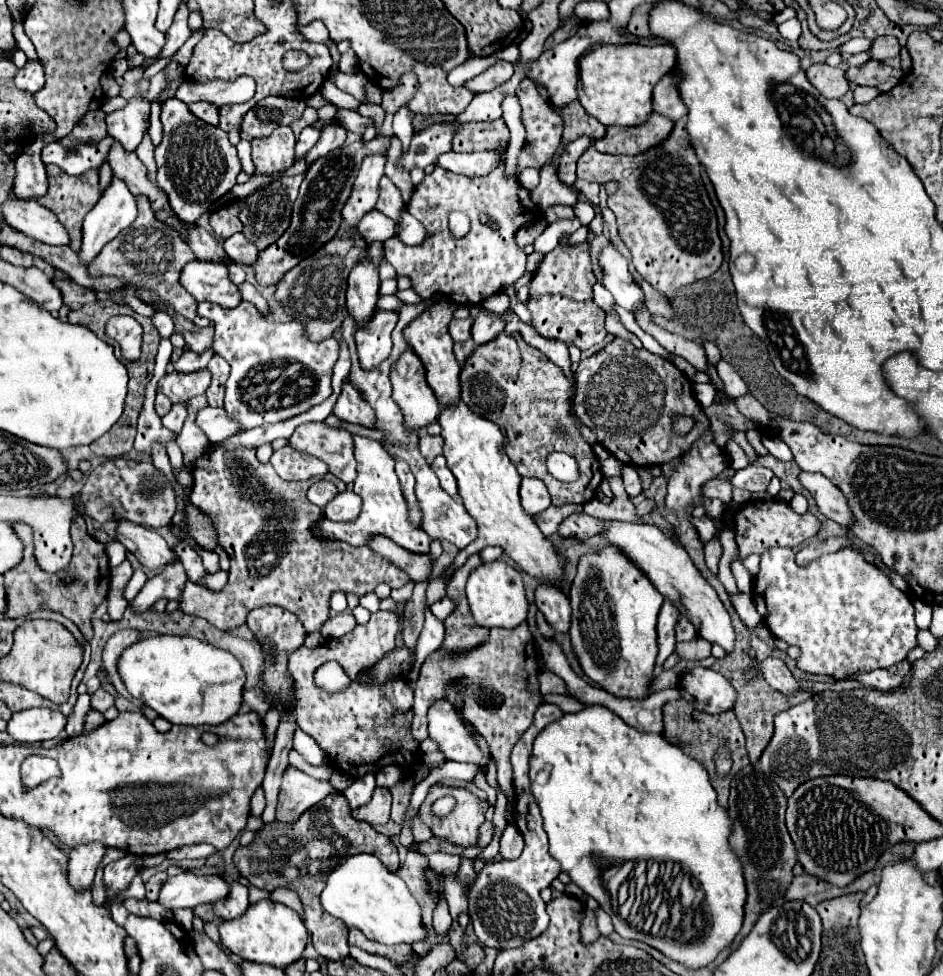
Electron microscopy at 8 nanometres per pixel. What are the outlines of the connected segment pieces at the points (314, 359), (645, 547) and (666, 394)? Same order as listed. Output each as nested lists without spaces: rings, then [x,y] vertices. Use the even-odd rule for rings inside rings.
[[[242,301],[236,309],[200,303],[198,315],[214,323],[212,349],[232,367],[226,381],[224,409],[230,417],[236,417],[244,429],[290,419],[330,397],[332,367],[338,359],[338,343],[334,337],[318,343],[310,341],[298,319],[288,323],[268,321],[248,301]]]
[[[604,521],[606,531],[602,537],[610,543],[622,549],[654,583],[654,587],[684,615],[696,629],[696,633],[710,641],[720,645],[726,653],[734,651],[736,633],[730,621],[730,615],[722,601],[718,599],[716,591],[710,587],[710,583],[700,575],[700,571],[694,567],[688,553],[676,545],[670,537],[660,533],[654,525],[634,525],[634,523],[622,523],[622,521]]]
[[[614,339],[596,355],[580,361],[576,369],[576,397],[574,411],[578,419],[596,433],[598,443],[618,461],[626,465],[664,465],[680,457],[684,449],[700,435],[700,429],[708,429],[710,421],[702,413],[694,399],[690,379],[672,363],[656,357],[646,349],[636,349],[632,343]],[[658,399],[662,407],[658,411]],[[672,415],[688,415],[698,419],[696,427],[686,435],[672,431]]]

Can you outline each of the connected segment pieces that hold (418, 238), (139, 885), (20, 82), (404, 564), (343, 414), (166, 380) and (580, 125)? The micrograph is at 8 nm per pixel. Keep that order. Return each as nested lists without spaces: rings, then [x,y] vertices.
[[[404,213],[402,229],[400,229],[400,237],[398,239],[402,243],[406,243],[406,245],[420,245],[426,239],[426,229],[410,213]]]
[[[139,872],[132,880],[128,889],[119,893],[115,899],[120,897],[135,897],[137,899],[144,899],[146,897],[145,882],[141,879]]]
[[[40,61],[34,63],[26,63],[22,69],[18,69],[18,75],[14,79],[16,87],[28,93],[36,93],[44,87],[44,67],[40,65]]]
[[[374,537],[370,541],[370,547],[376,549],[380,555],[388,557],[394,565],[404,569],[414,583],[422,583],[430,579],[432,573],[432,557],[430,555],[416,555],[408,553],[406,549],[400,549],[396,543],[388,541],[386,537]]]
[[[348,381],[342,385],[342,393],[336,401],[334,415],[344,423],[354,423],[354,425],[362,425],[366,429],[376,429],[374,411],[362,399],[362,395],[356,391],[356,387]]]
[[[200,369],[194,373],[166,373],[158,381],[158,393],[170,397],[172,403],[186,403],[190,397],[204,395],[210,385],[210,371]]]
[[[574,101],[572,105],[568,105],[564,109],[558,109],[558,113],[564,119],[564,135],[562,135],[562,143],[556,153],[556,159],[560,157],[560,151],[564,149],[564,145],[568,145],[570,141],[574,141],[582,135],[586,135],[590,139],[602,139],[606,133],[606,127],[600,121],[596,121],[592,115],[588,115],[586,109],[578,101]]]

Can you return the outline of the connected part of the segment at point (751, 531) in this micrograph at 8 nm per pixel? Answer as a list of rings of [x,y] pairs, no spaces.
[[[750,499],[742,507],[738,507],[732,513],[734,519],[734,539],[738,545],[738,559],[746,559],[750,553],[762,553],[770,547],[798,547],[806,539],[818,535],[822,523],[818,517],[814,517],[810,511],[804,515],[798,515],[790,503],[786,501],[762,501],[762,499]]]

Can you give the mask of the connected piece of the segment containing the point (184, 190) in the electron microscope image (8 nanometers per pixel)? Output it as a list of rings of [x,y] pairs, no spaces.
[[[168,99],[162,105],[160,119],[164,125],[164,139],[156,147],[158,187],[168,195],[174,213],[182,221],[196,223],[208,207],[236,185],[236,177],[242,171],[236,147],[230,145],[228,135],[222,129],[194,117],[178,99]]]

